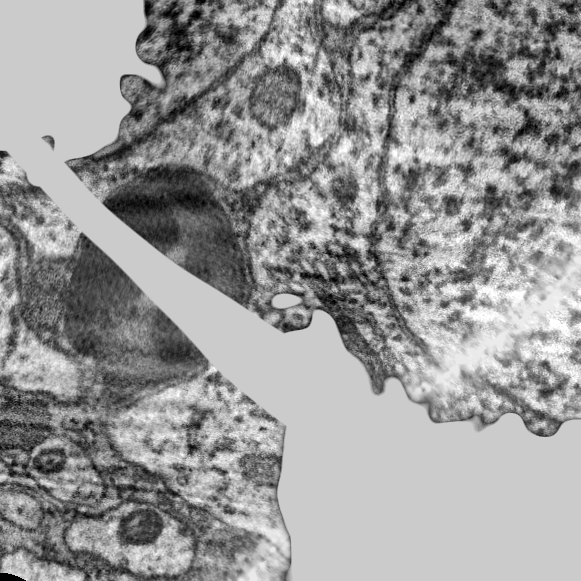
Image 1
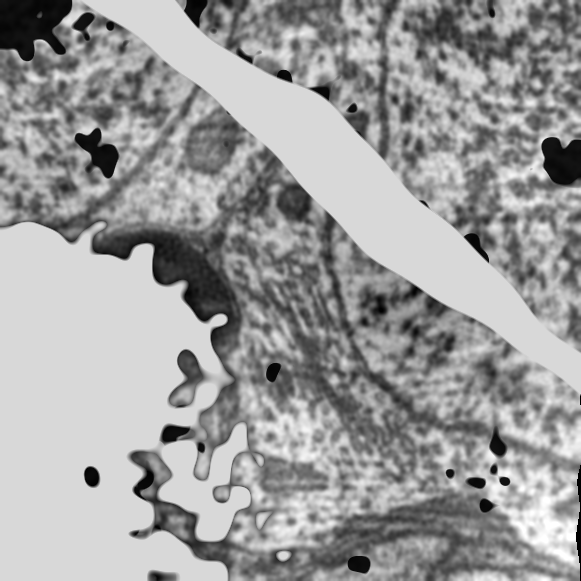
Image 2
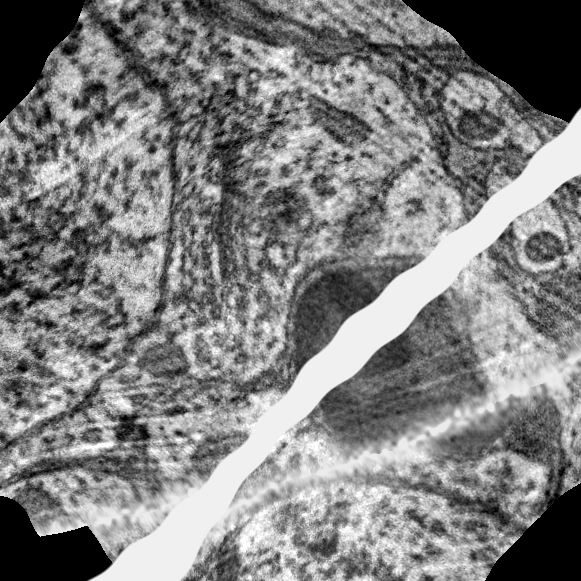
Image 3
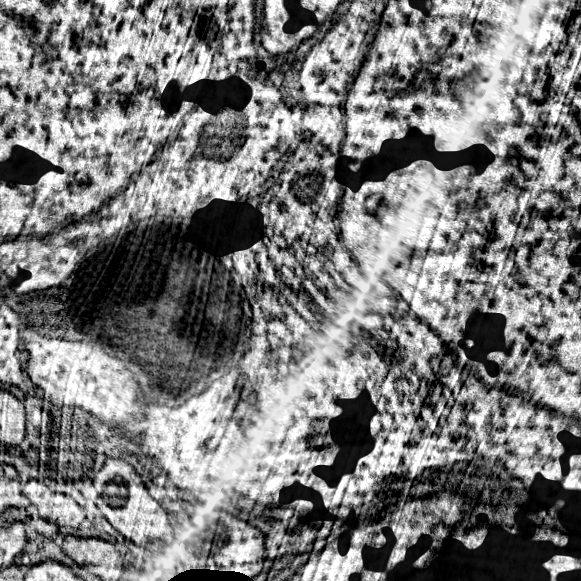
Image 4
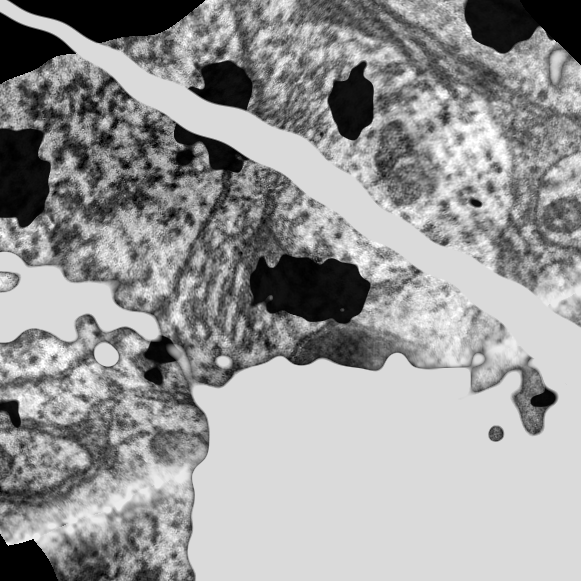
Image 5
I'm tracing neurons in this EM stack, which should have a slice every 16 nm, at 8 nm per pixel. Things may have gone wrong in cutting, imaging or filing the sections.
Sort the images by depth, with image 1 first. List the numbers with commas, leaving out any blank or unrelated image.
1, 5, 2, 4, 3

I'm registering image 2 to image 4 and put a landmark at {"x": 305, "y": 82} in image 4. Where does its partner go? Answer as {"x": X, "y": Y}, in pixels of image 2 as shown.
{"x": 344, "y": 13}

